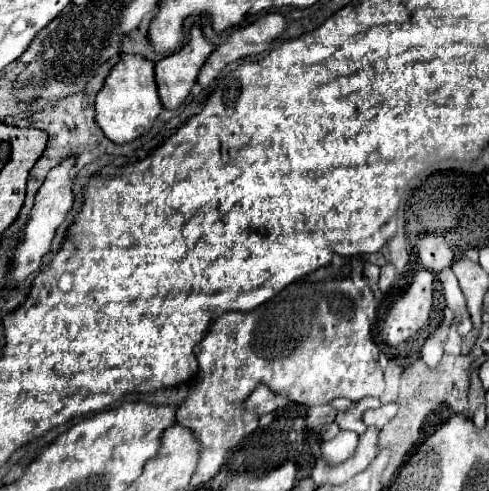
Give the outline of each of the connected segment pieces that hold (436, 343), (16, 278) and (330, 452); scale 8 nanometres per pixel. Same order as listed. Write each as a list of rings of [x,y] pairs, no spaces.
[[[440,324],[432,334],[430,338],[424,342],[422,346],[422,360],[430,366],[430,368],[436,368],[444,356],[444,344],[448,340],[448,332],[450,332],[450,326],[448,324]]]
[[[68,158],[62,164],[58,164],[58,168],[52,168],[50,176],[46,176],[46,180],[38,192],[38,200],[34,202],[34,208],[30,212],[28,224],[24,228],[24,236],[22,236],[22,240],[14,252],[12,270],[10,270],[10,282],[12,284],[24,280],[30,272],[36,272],[42,264],[42,256],[50,252],[56,228],[66,220],[66,216],[74,204],[74,178],[72,178],[74,164],[76,164],[76,158]]]
[[[340,430],[332,440],[322,444],[322,452],[328,464],[336,466],[348,460],[354,454],[354,448],[358,444],[358,434],[350,430]]]

